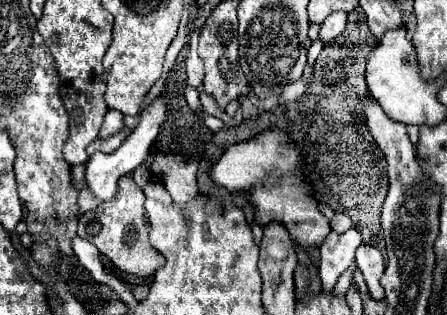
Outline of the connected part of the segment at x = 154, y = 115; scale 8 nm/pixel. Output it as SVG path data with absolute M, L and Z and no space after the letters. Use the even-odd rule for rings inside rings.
M158 96L158 100L152 100L150 106L146 106L140 114L140 124L134 128L134 132L124 140L124 144L112 152L112 154L102 154L102 152L94 152L92 158L86 164L86 186L92 192L92 196L100 202L108 202L118 188L118 178L124 174L132 174L136 170L136 166L140 166L146 156L148 150L152 146L152 142L156 140L156 136L160 134L160 126L166 118L166 102Z

